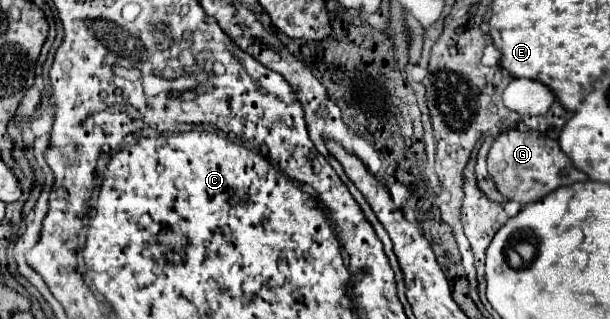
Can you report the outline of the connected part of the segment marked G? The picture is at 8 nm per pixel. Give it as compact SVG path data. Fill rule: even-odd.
M509 129L501 133L487 155L487 171L495 181L497 191L507 201L517 201L521 207L539 201L541 197L549 195L551 191L559 189L561 185L573 185L583 183L587 179L585 173L577 171L573 163L561 153L559 143L549 139L547 135L539 131L521 131L521 129Z

